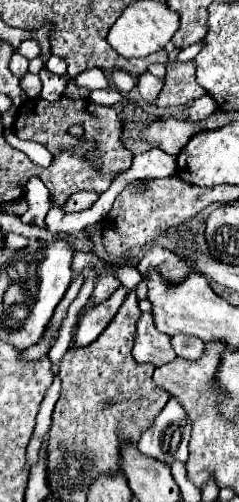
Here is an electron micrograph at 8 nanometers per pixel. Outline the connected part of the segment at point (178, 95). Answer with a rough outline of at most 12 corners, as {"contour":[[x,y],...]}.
{"contour":[[166,50],[146,60],[168,68],[156,106],[182,106],[204,94],[196,66],[170,62]]}

